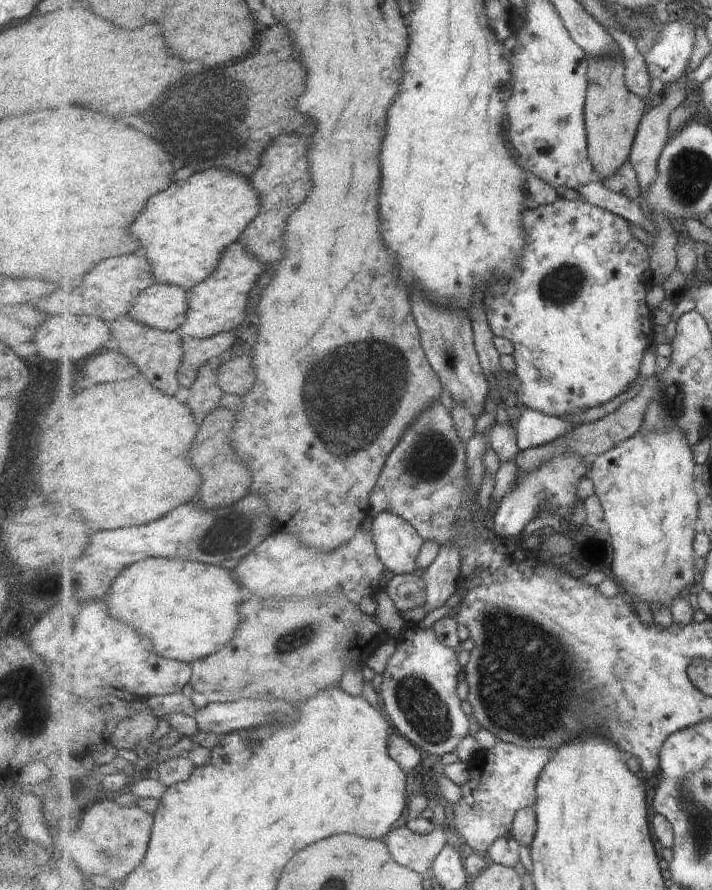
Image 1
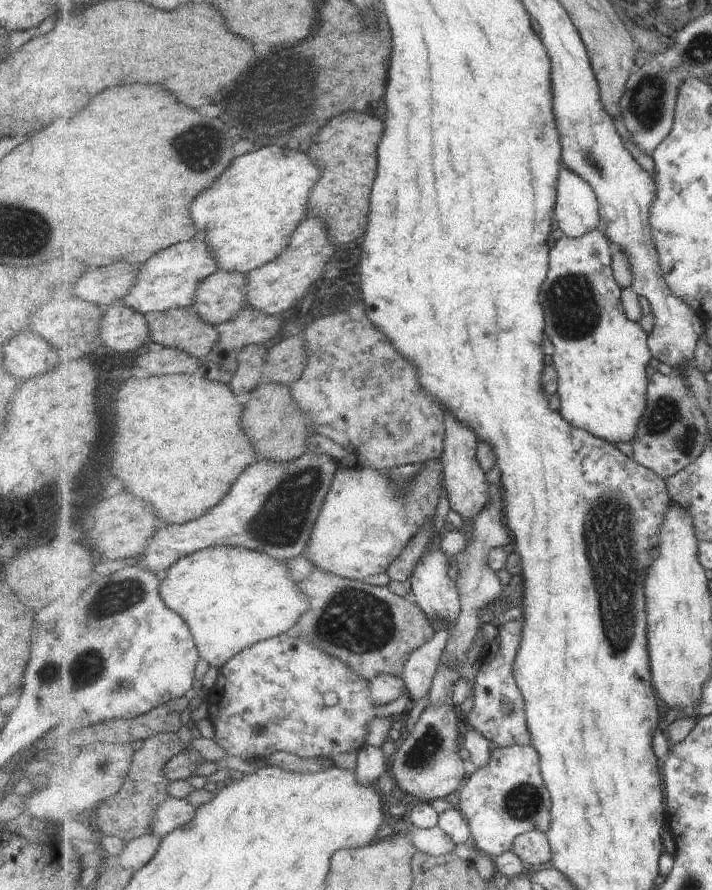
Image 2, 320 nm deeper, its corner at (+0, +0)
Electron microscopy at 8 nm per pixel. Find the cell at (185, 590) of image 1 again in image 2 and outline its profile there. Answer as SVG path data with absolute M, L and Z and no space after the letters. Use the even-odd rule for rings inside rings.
M211 547L179 559L162 580L160 593L163 602L190 625L203 660L218 670L246 648L267 638L291 633L289 630L310 608L307 596L299 590L299 582L283 560L247 547Z

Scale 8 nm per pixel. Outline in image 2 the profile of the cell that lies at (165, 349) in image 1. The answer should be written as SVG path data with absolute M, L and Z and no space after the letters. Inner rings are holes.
M193 305L169 312L151 313L147 320L153 342L184 350L201 360L220 341L220 332L216 325L203 320Z

